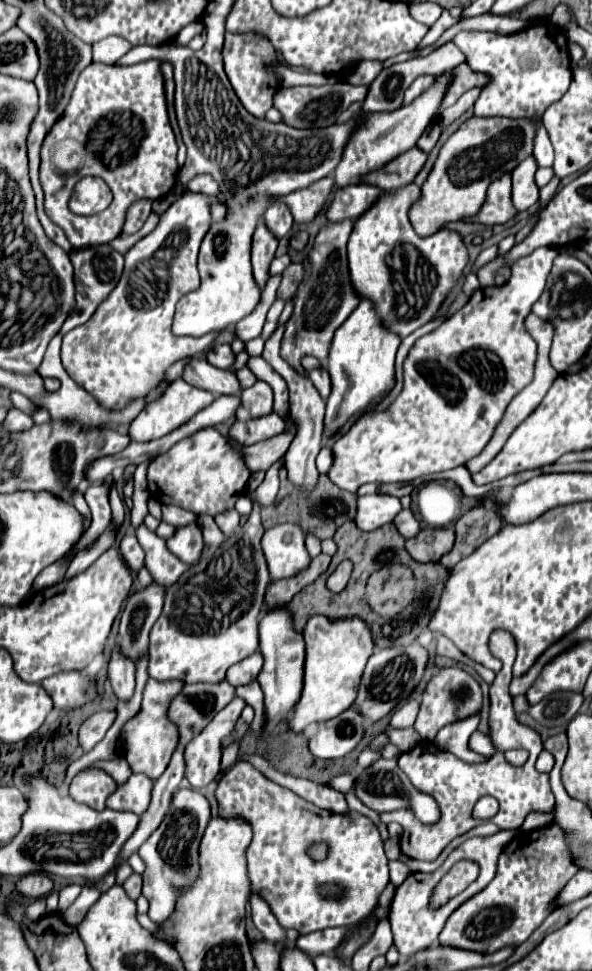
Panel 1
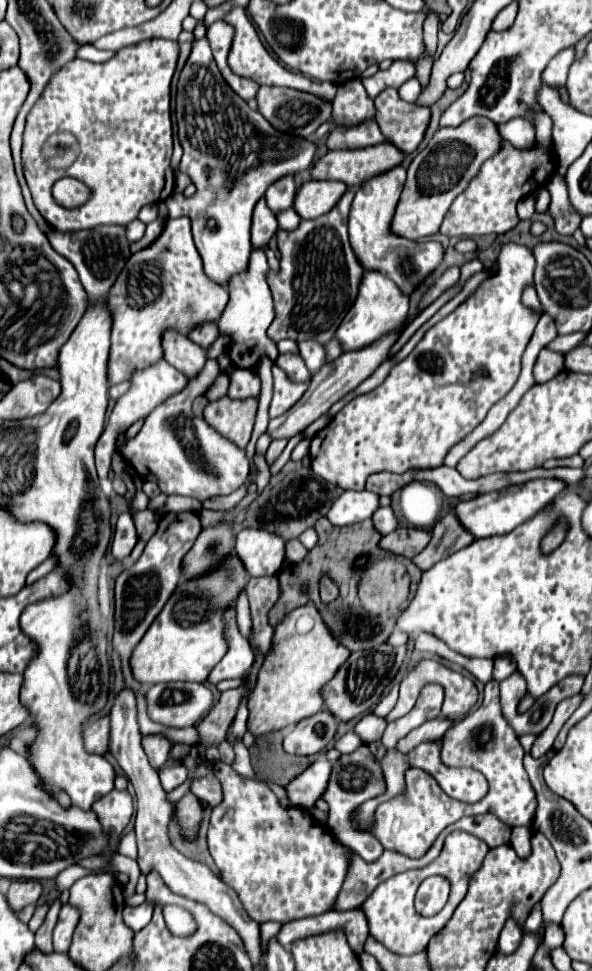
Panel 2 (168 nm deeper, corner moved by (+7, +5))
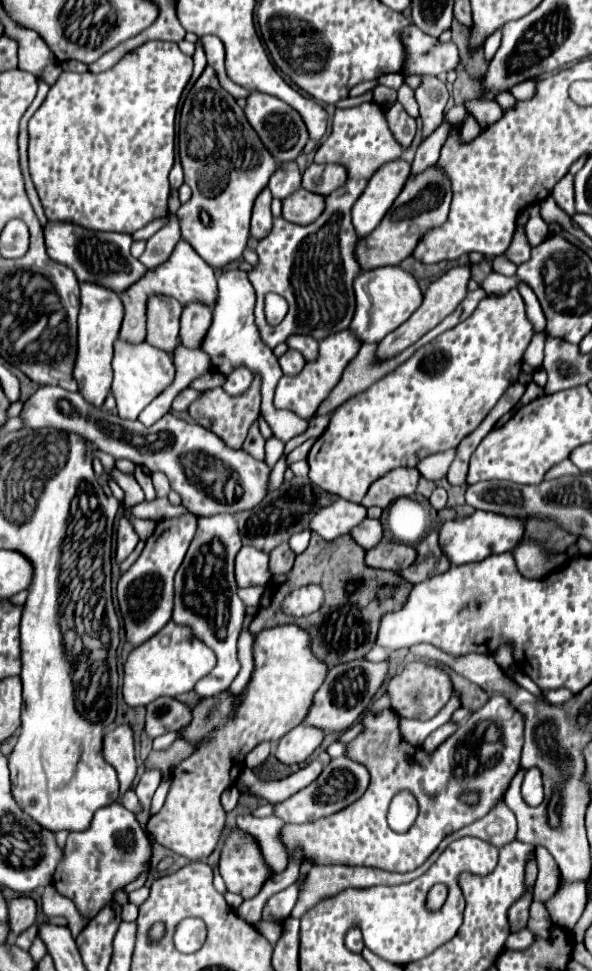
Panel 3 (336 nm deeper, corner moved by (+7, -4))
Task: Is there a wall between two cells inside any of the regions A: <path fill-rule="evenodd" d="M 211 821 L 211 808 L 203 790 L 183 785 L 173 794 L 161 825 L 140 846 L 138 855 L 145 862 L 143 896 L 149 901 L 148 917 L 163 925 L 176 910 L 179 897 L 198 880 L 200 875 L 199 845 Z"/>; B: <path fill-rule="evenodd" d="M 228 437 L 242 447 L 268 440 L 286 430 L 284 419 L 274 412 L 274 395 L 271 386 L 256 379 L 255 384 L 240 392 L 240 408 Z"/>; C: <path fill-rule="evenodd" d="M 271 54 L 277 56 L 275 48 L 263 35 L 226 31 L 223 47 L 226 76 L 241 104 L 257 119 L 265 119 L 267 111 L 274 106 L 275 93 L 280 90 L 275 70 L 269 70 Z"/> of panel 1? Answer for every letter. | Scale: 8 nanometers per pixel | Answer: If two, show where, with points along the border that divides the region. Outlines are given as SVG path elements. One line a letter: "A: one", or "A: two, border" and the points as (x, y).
A: one
B: two, border (273, 410), (271, 413), (252, 419), (237, 420)
C: one

